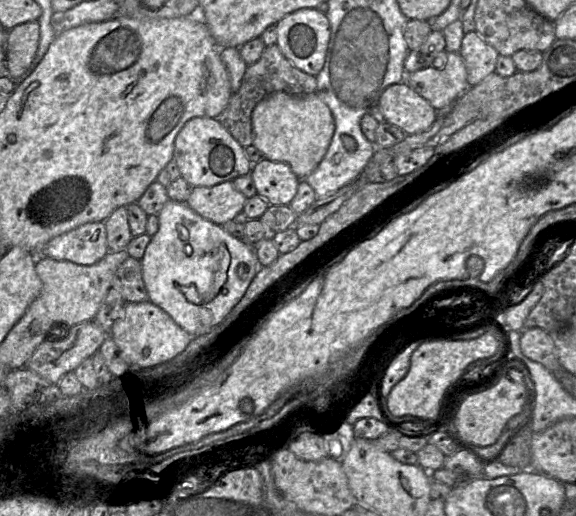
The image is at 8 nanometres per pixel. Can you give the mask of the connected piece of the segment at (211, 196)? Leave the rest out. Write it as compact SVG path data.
M225 181L211 187L193 187L185 204L201 217L223 225L243 211L246 200L232 181Z

